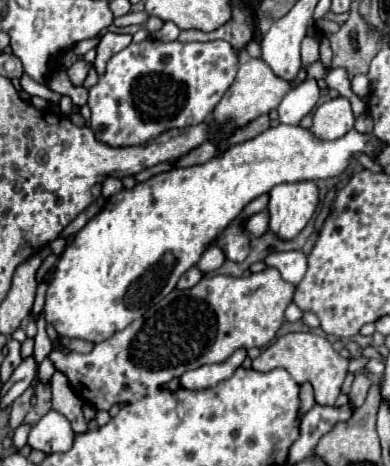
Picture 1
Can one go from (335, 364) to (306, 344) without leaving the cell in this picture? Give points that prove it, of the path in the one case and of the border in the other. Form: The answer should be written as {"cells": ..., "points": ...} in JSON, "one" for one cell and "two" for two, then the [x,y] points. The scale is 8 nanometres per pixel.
{"cells":"one","points":[[322,354]]}

